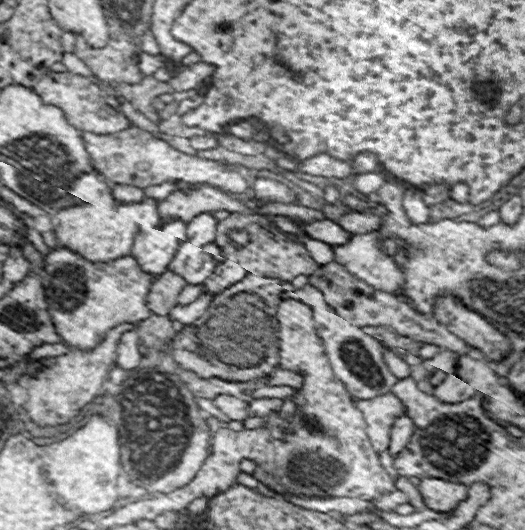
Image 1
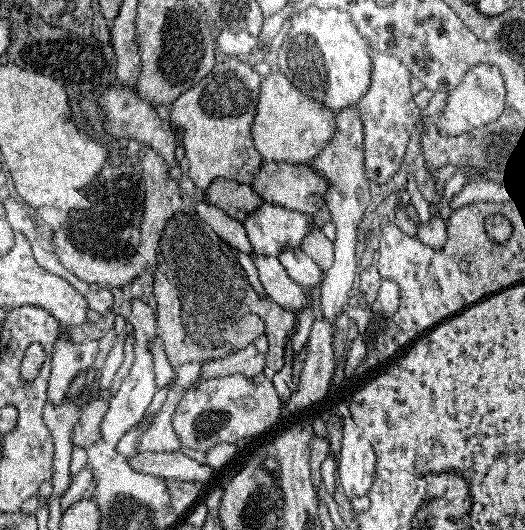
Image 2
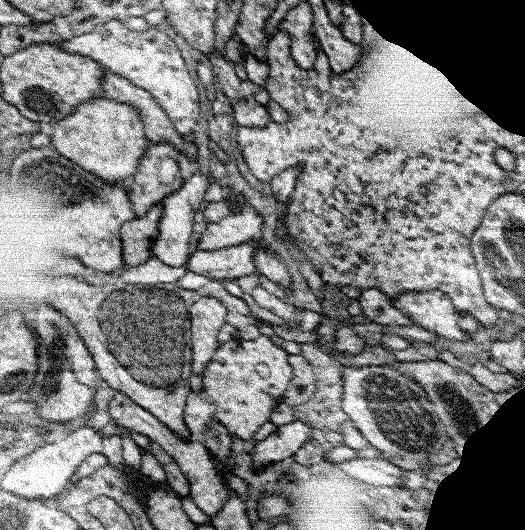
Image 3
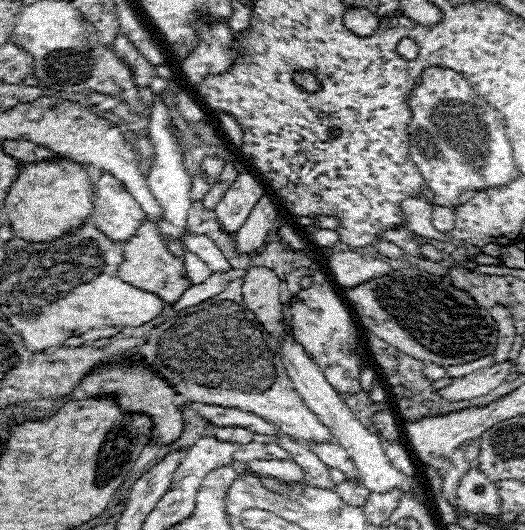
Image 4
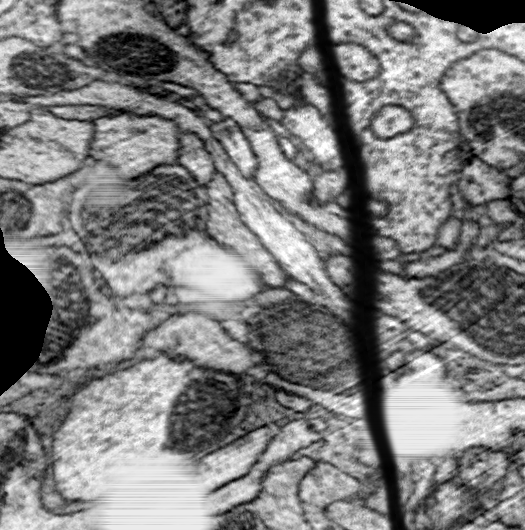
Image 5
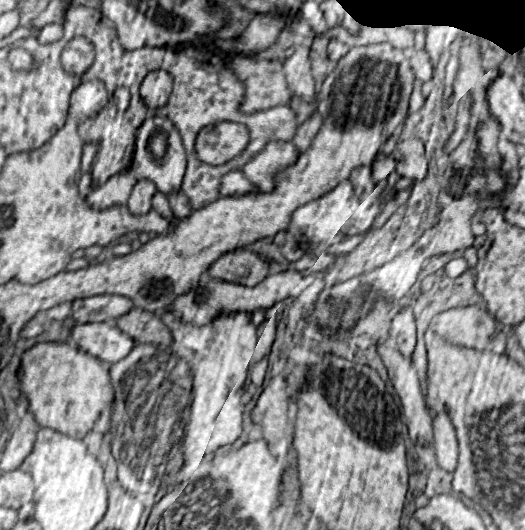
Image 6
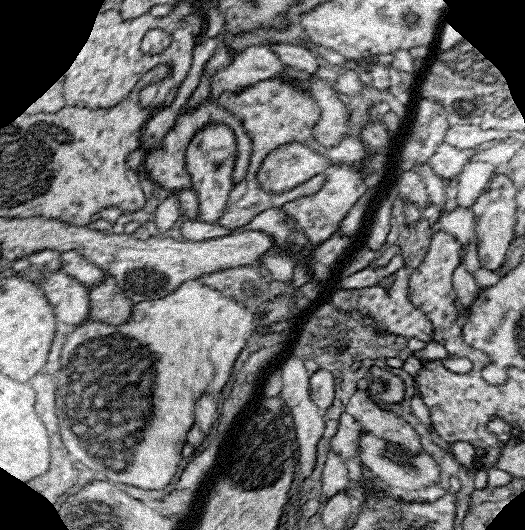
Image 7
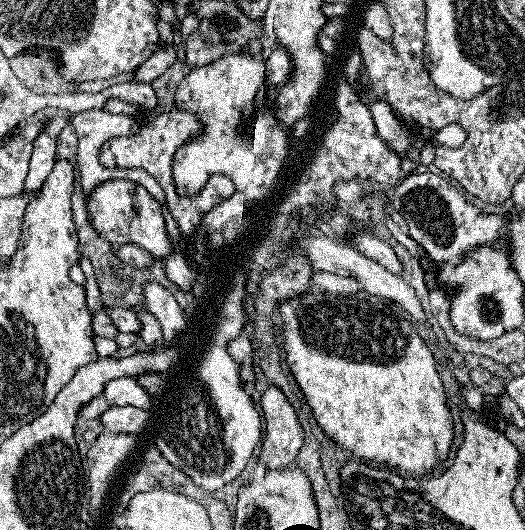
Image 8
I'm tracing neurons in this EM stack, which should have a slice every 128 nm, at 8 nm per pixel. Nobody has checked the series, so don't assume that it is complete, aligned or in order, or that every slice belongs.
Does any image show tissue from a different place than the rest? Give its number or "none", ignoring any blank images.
none

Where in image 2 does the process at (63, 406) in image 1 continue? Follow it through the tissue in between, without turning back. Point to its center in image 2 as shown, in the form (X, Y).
(125, 117)

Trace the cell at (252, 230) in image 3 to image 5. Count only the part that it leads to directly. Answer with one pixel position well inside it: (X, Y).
(325, 189)

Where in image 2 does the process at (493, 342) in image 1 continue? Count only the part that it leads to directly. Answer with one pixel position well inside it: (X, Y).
(249, 509)

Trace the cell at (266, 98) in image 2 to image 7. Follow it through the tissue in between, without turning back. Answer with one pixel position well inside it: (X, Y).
(8, 330)

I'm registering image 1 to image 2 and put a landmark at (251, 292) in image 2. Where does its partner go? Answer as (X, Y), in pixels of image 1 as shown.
(253, 284)

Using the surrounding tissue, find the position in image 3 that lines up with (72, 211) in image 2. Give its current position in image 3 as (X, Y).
(4, 394)

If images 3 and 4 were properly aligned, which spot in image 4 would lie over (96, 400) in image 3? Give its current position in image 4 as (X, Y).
(188, 428)

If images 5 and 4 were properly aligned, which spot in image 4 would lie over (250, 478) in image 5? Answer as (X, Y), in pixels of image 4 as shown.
(175, 490)

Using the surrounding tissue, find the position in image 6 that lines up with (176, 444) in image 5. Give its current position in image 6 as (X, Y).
(390, 455)

